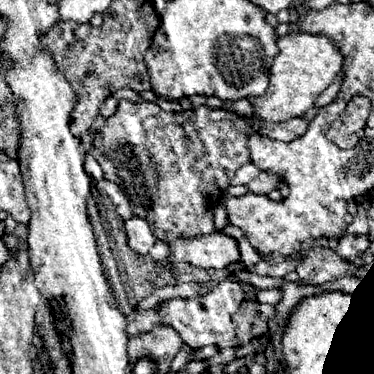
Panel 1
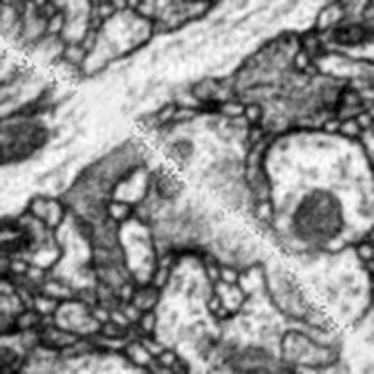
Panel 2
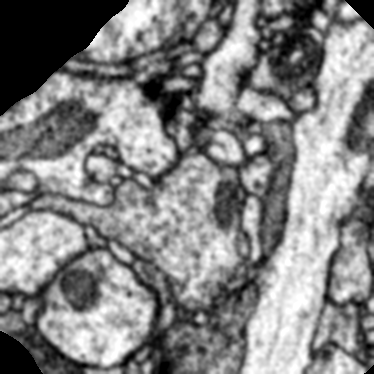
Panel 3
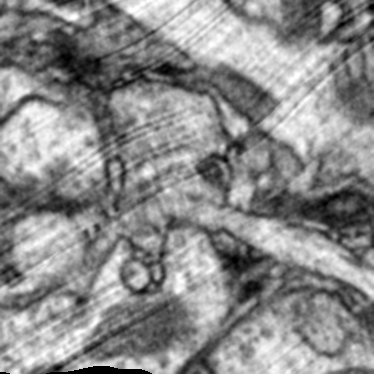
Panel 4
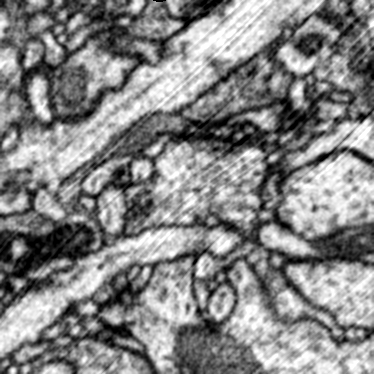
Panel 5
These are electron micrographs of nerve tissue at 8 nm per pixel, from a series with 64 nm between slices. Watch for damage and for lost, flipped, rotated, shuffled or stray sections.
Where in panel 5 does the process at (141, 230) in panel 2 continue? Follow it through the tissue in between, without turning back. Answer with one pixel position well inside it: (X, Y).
(112, 209)

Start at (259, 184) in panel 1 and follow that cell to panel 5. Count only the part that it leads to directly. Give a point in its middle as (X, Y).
(221, 305)

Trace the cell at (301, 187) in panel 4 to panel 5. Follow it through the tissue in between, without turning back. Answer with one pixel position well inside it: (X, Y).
(45, 203)

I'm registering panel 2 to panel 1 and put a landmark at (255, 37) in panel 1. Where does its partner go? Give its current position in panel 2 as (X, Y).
(343, 226)

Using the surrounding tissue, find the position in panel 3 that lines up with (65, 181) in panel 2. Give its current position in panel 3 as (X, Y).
(302, 131)

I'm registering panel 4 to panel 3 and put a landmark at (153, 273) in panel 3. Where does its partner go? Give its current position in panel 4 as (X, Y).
(121, 134)

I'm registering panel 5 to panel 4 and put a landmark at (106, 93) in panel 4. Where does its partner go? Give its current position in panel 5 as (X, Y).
(269, 151)

